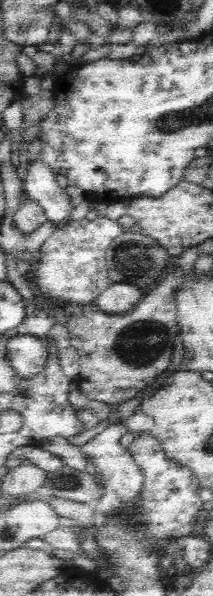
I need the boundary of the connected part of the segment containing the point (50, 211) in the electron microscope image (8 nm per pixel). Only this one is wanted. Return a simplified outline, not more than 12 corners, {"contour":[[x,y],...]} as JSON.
{"contour":[[39,158],[24,162],[23,192],[64,226],[72,207],[57,174]]}

